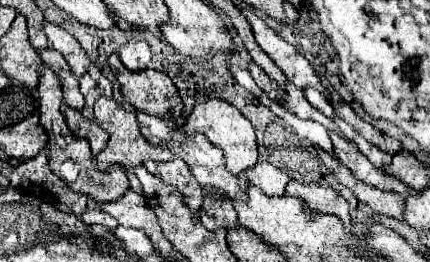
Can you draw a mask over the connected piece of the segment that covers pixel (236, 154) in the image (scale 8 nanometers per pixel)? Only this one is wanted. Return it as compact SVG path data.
M207 99L195 105L191 117L187 119L187 123L183 125L183 131L187 135L195 135L195 133L203 133L213 145L217 145L223 155L225 155L225 165L227 171L231 171L233 175L243 173L247 167L253 167L257 163L257 141L255 141L255 129L253 125L243 117L243 113L239 109L235 109L229 101L223 99Z

